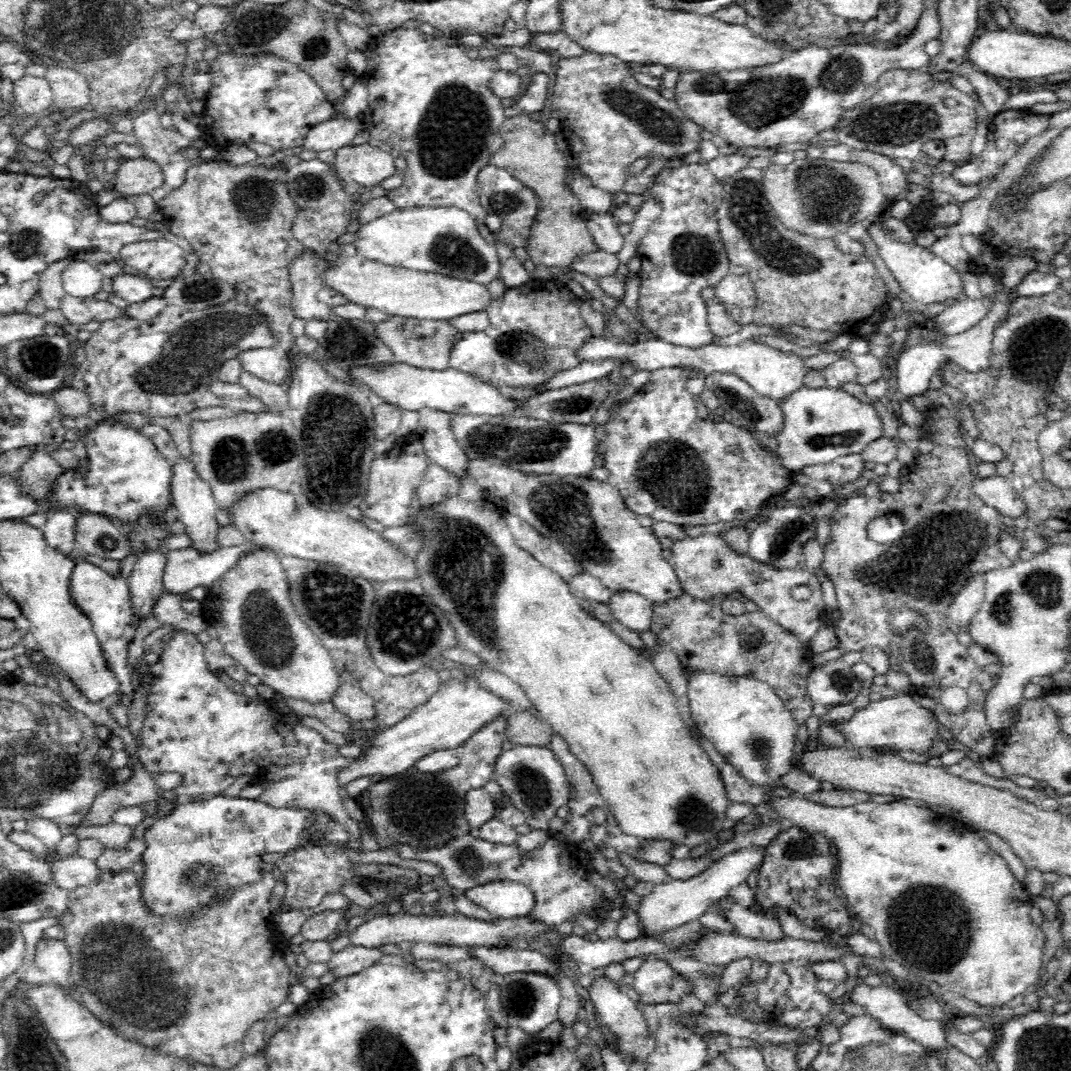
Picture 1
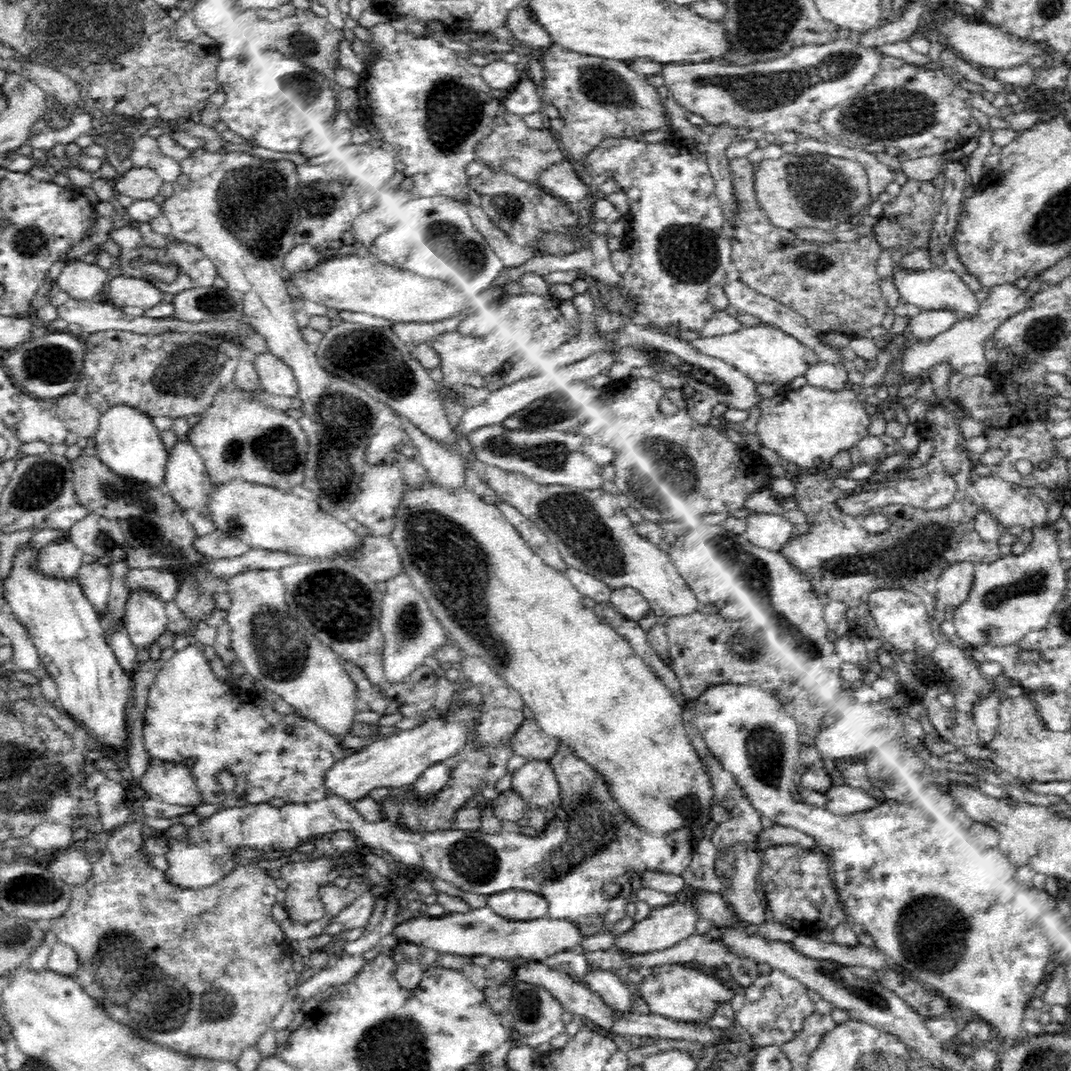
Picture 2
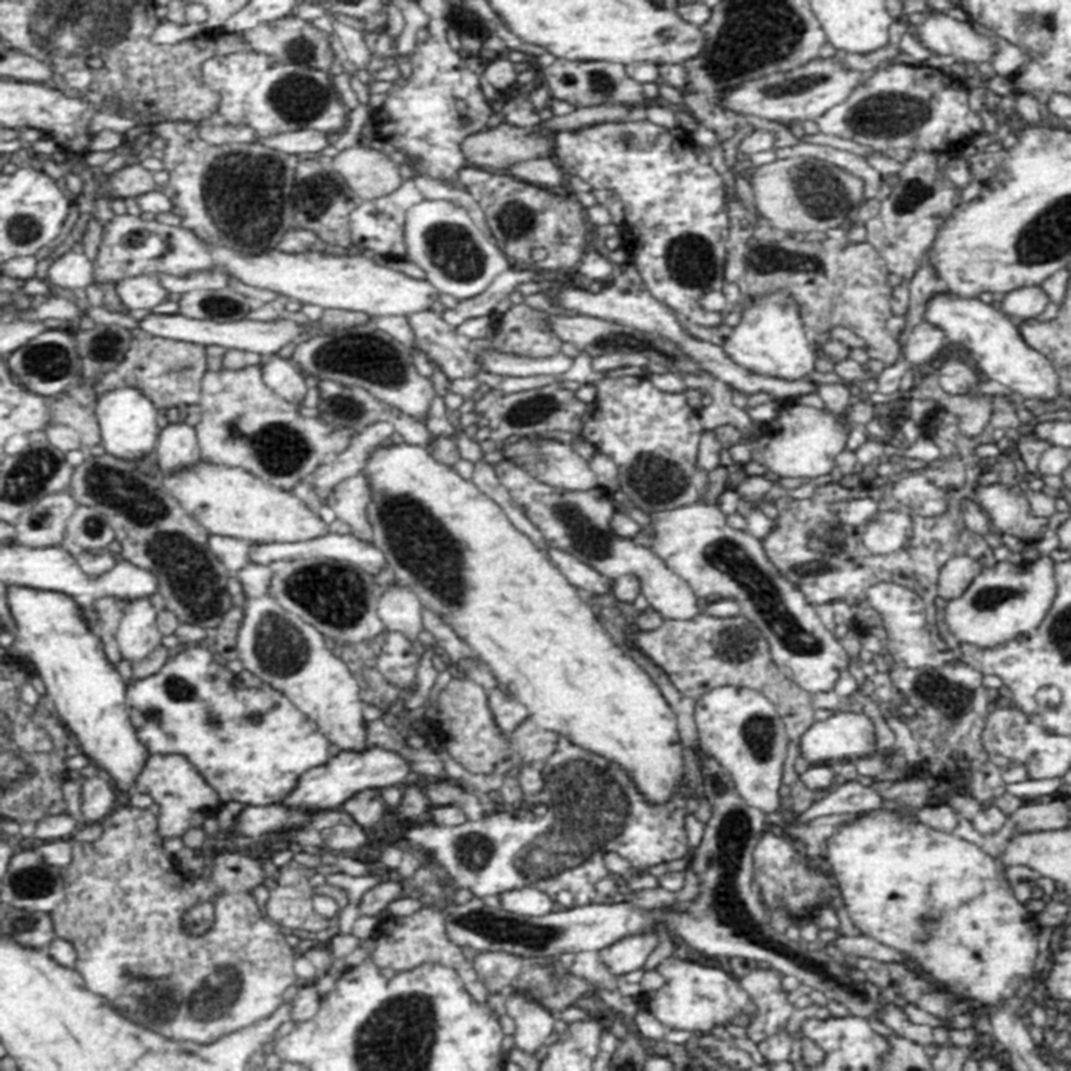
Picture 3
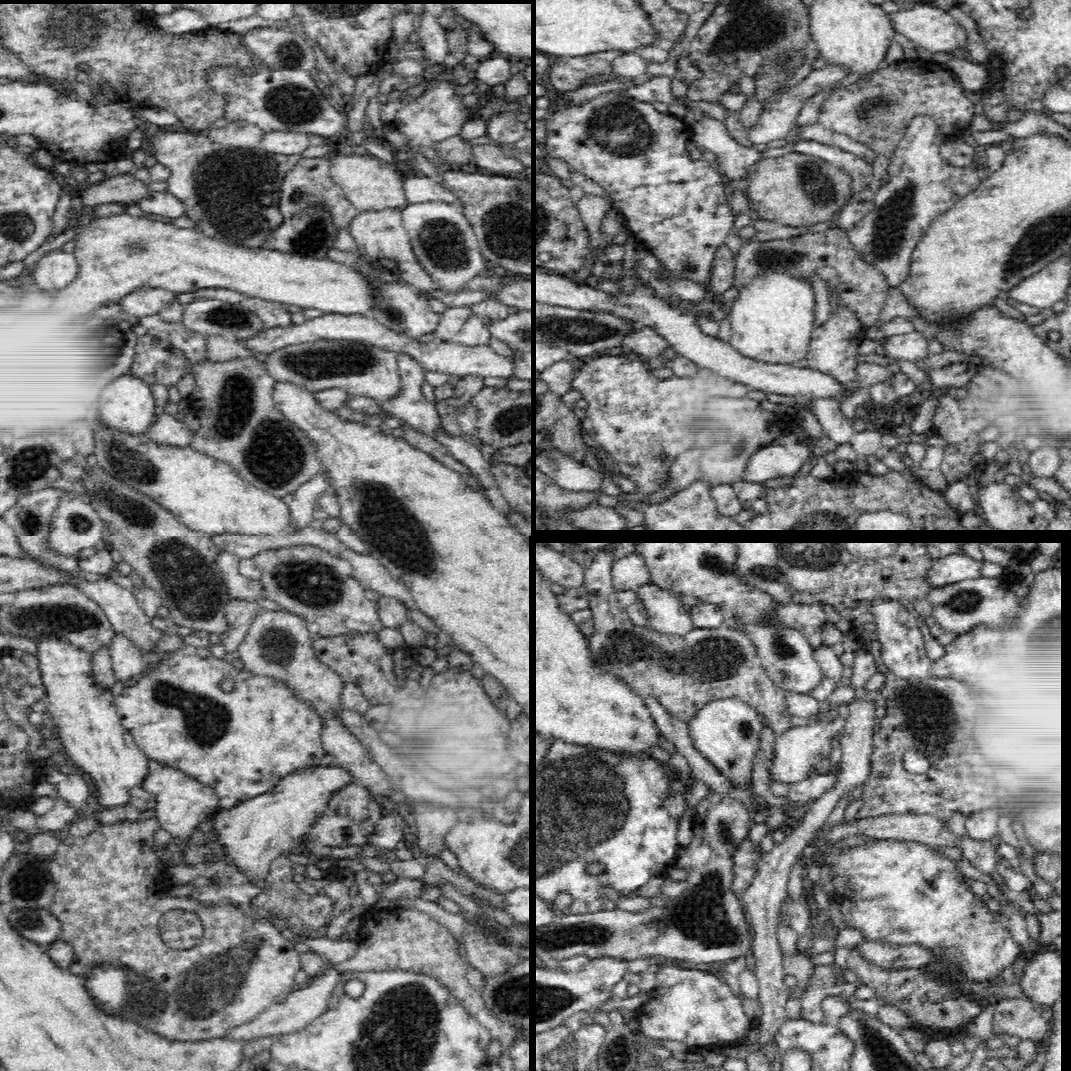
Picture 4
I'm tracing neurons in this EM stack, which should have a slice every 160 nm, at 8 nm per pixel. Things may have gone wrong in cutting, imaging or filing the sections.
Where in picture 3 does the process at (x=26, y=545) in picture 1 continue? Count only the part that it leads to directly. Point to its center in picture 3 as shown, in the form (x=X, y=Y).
(x=90, y=696)

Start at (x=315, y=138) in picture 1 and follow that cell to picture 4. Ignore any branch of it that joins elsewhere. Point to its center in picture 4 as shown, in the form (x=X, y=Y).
(x=275, y=142)

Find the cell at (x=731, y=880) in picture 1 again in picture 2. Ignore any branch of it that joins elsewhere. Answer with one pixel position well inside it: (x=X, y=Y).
(x=664, y=928)

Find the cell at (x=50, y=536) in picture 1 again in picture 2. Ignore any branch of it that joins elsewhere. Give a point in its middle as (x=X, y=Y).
(x=61, y=560)

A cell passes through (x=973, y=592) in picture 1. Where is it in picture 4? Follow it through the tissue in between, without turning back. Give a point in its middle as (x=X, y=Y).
(x=958, y=568)

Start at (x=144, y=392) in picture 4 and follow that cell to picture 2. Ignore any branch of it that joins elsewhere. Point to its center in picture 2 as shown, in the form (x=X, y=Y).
(x=127, y=441)

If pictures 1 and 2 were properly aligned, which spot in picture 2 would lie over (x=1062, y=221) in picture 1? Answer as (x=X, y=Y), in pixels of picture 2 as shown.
(x=1058, y=217)

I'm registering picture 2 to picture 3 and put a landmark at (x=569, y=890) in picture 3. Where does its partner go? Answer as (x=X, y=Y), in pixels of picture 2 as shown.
(x=573, y=894)

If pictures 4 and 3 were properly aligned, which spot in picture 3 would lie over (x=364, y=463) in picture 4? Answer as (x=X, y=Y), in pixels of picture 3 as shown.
(x=369, y=460)

